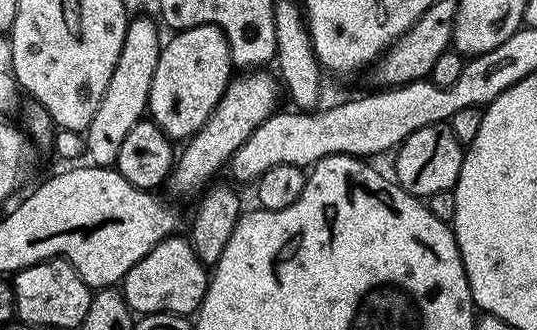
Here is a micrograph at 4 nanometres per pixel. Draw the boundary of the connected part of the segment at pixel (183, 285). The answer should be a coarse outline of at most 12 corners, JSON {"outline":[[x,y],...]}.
{"outline":[[172,234],[127,273],[133,314],[193,314],[207,268]]}

